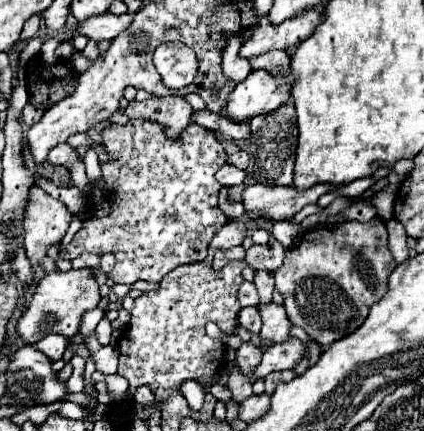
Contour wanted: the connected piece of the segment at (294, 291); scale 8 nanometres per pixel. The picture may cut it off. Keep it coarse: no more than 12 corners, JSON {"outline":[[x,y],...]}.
{"outline":[[385,223],[307,231],[275,275],[327,347],[363,325],[397,261]]}

